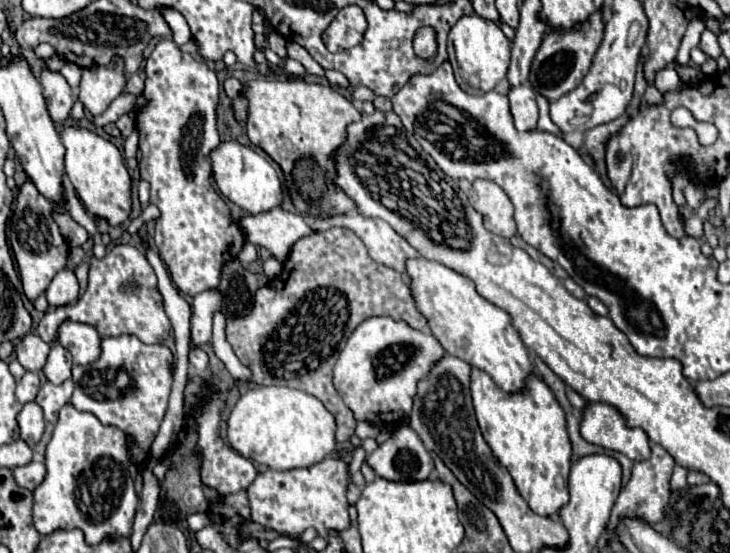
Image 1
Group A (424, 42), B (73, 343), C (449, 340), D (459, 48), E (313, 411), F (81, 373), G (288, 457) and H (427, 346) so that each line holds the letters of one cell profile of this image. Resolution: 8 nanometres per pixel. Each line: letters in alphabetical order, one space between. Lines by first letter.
A
B
C
D
E G
F
H

